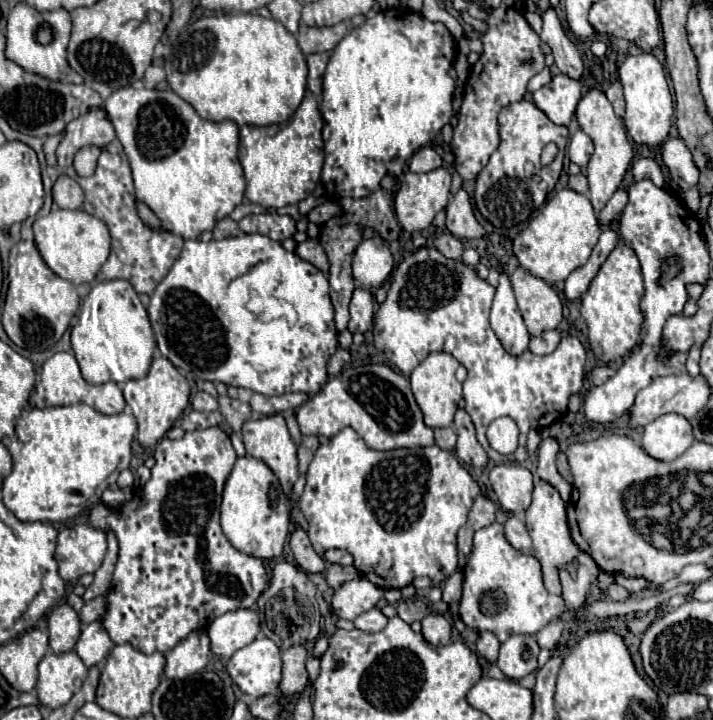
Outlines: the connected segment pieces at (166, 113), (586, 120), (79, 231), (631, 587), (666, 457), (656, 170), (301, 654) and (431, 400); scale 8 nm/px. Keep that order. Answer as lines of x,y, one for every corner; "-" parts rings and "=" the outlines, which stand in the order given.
133,86
113,92
105,102
105,112
115,128
115,136
121,142
125,156
129,158
137,200
147,204
159,216
163,230
179,234
185,240
197,238
201,232
213,230
217,220
228,216
242,203
245,179
237,158
239,126
235,122
203,120
189,102
171,90
137,90
=
589,88
579,100
579,104
575,108
575,116
577,116
577,122
579,122
581,130
595,144
595,152
593,152
593,156
589,160
589,166
587,166
587,178
589,178
589,200
593,204
593,210
599,212
607,204
607,200
613,196
613,192
619,188
627,168
631,166
633,146
631,146
631,142
627,138
623,120
615,116
613,106
607,100
603,90
=
55,210
33,222
35,244
47,266
61,278
77,284
95,282
95,274
109,256
111,236
107,226
83,210
=
617,574
617,584
625,586
631,594
635,594
635,592
643,592
649,582
643,580
643,578
629,578
629,576
623,576
623,574
=
663,414
643,430
643,450
663,462
679,458
695,442
687,418
679,414
=
639,158
639,160
635,160
633,166
631,166
631,174
633,174
635,182
643,180
643,178
649,178
659,188
663,188
665,182
667,182
665,176
663,176
663,172
661,172
661,166
655,160
651,160
651,158
=
293,644
283,652
283,680
279,686
283,694
283,704
285,704
285,696
303,692
307,684
307,670
305,670
307,658
309,658
309,652
305,650
303,644
=
431,352
411,374
413,396
425,416
425,424
429,428
451,426
451,420
457,410
457,402
461,400
461,384
455,378
457,366
459,366
459,362
449,352

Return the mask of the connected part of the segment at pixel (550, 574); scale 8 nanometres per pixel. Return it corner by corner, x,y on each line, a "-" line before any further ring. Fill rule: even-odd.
535,480
535,488
533,488
533,502
531,506
525,510
525,526
527,532
533,540
535,546
535,558
541,562
543,566
543,580
545,580
545,588
553,594
561,594
561,582
557,576
559,568
565,568
569,562
575,560
575,556
581,552
577,548
577,544
571,540
569,534
569,526
567,526
567,514
565,514
567,504
563,502
563,498
559,496
559,492
545,480

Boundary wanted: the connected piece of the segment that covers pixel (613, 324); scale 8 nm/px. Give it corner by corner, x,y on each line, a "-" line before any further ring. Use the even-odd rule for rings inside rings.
621,240
601,266
599,274
593,278
581,302
581,316
589,330
589,344
595,356
601,358
603,362
611,362
629,354
631,348
639,342
639,334
643,328
643,312
639,308
641,298
643,274
639,260
633,248

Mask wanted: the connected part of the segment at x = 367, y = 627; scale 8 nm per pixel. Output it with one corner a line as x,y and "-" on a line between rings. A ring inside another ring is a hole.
373,608
373,610
363,612
361,616
357,616
353,620
353,624
355,624
357,630
363,630
367,634
375,634
375,632
381,632
385,628
387,618
383,616
383,612
379,608

